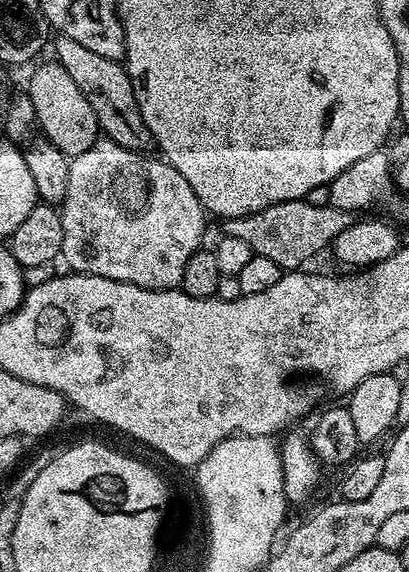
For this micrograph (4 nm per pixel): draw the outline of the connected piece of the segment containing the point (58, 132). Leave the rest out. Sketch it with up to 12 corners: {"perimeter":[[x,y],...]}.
{"perimeter":[[60,61],[27,94],[40,134],[67,157],[99,138],[95,109]]}

